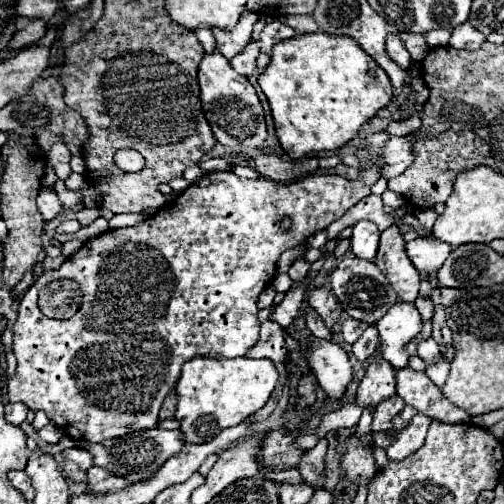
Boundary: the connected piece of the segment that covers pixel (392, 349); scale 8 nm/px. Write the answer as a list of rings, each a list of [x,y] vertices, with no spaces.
[[[395,304],[377,324],[381,334],[381,354],[395,368],[405,368],[409,364],[409,354],[405,346],[417,336],[413,328],[423,328],[423,320],[413,304]]]

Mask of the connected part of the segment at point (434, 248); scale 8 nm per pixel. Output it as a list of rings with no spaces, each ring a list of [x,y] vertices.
[[[415,238],[411,242],[405,244],[407,248],[407,256],[411,258],[413,266],[423,272],[435,272],[445,260],[447,260],[447,254],[449,254],[449,246],[435,240],[435,238]]]

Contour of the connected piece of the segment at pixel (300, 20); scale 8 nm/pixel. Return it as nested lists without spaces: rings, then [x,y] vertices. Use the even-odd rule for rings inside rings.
[[[287,16],[283,22],[289,24],[297,34],[309,34],[317,30],[313,16]]]

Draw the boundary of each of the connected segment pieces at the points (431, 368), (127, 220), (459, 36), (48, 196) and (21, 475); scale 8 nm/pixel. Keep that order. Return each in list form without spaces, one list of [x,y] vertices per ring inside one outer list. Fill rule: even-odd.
[[[441,358],[439,364],[427,364],[427,376],[433,380],[435,386],[443,386],[443,382],[447,380],[449,374],[449,362],[445,358]]]
[[[115,214],[115,216],[109,220],[109,228],[111,228],[111,230],[115,230],[115,228],[127,228],[127,226],[139,224],[141,220],[145,220],[143,214]]]
[[[463,22],[457,26],[449,38],[449,46],[461,48],[461,50],[475,50],[485,42],[485,34],[479,34],[469,22]]]
[[[39,190],[39,196],[37,196],[37,206],[39,206],[39,212],[43,214],[45,220],[53,220],[61,210],[63,210],[63,204],[61,200],[57,198],[55,190]]]
[[[23,470],[9,472],[9,480],[25,496],[25,500],[33,500],[35,498],[35,490],[31,486],[31,478],[27,478],[27,474]]]

